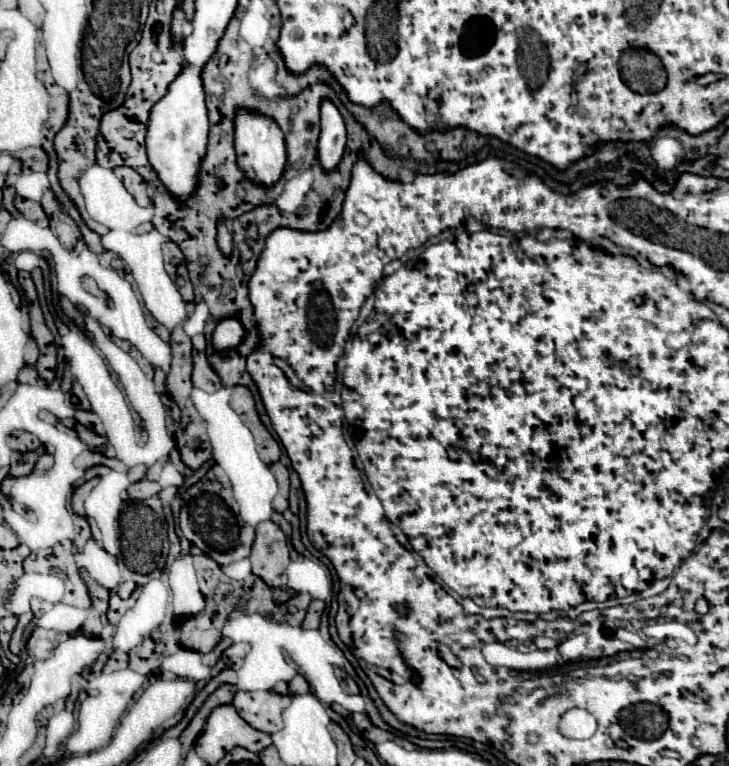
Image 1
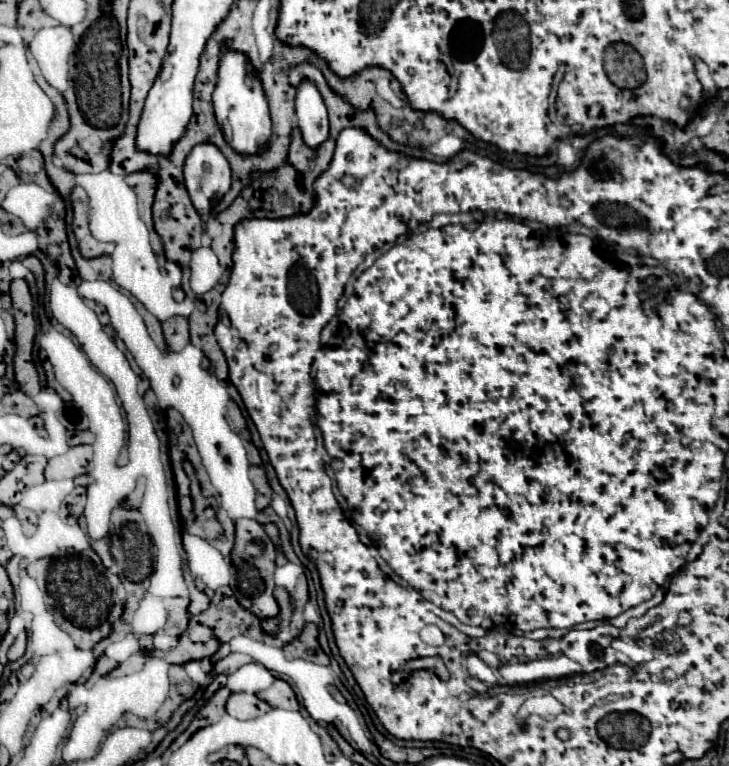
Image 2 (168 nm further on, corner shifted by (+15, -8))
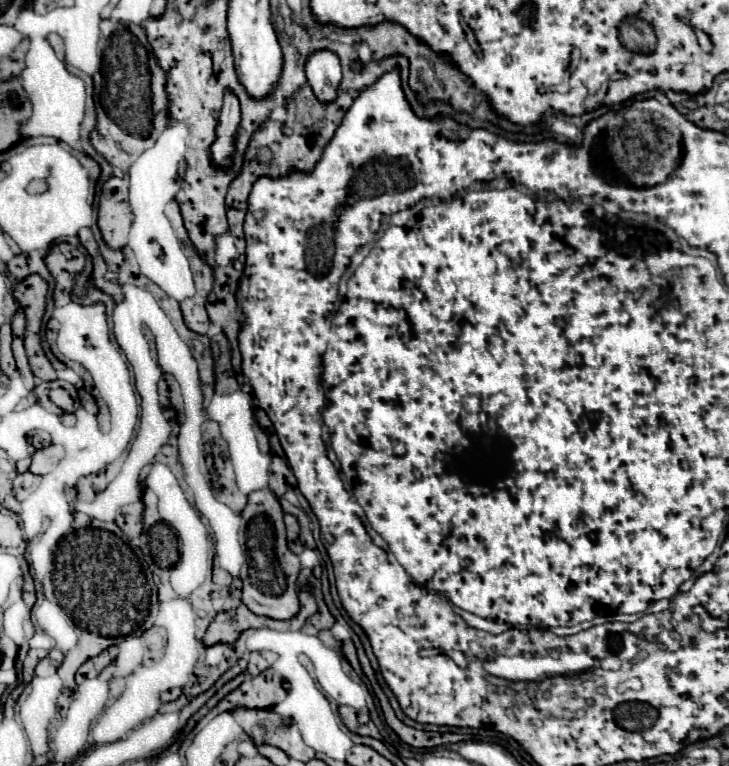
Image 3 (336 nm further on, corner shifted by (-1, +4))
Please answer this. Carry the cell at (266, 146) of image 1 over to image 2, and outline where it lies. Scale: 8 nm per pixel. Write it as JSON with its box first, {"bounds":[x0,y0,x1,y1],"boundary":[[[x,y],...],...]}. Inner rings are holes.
{"bounds":[212,42,272,154],"boundary":[[[224,42],[220,50],[222,50],[222,58],[220,58],[220,68],[218,68],[218,82],[212,94],[216,120],[226,134],[226,140],[236,152],[256,154],[268,144],[270,132],[272,132],[268,100],[262,88],[260,74],[254,70],[254,66],[244,56],[244,52],[230,48],[228,42]]]}

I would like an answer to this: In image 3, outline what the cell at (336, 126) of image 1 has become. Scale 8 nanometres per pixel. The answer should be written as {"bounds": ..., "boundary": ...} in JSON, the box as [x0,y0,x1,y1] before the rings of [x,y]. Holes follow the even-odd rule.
{"bounds":[306,50,342,104],"boundary":[[[330,50],[314,52],[306,62],[306,78],[314,96],[320,102],[324,104],[334,102],[340,80],[342,80],[338,56]]]}

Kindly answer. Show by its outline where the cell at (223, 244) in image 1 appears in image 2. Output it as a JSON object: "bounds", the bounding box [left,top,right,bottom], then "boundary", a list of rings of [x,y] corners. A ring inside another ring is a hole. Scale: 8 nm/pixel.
{"bounds":[184,144,230,214],"boundary":[[[196,144],[184,162],[184,182],[196,210],[200,214],[212,212],[214,200],[230,190],[230,166],[220,148]]]}

